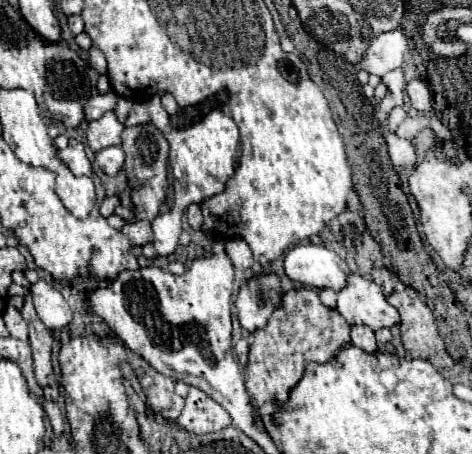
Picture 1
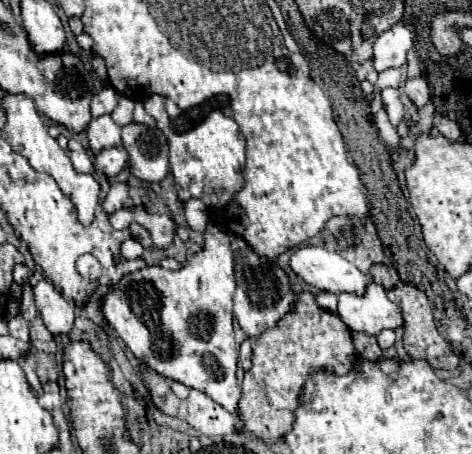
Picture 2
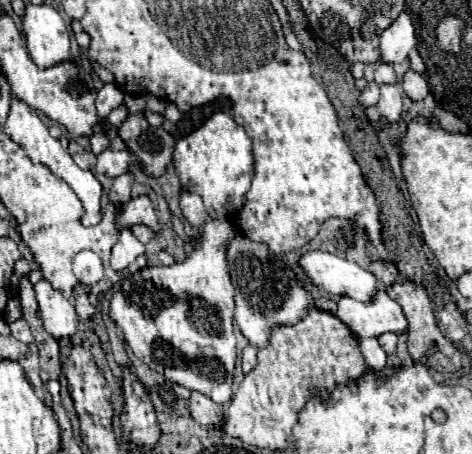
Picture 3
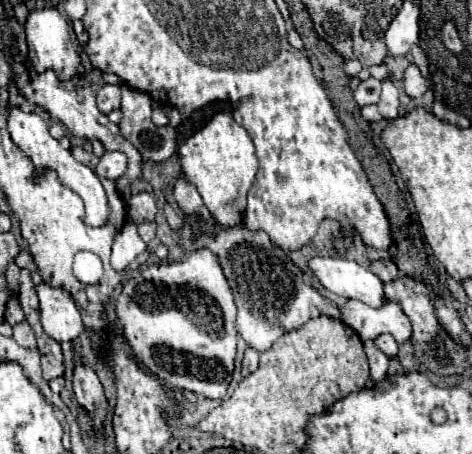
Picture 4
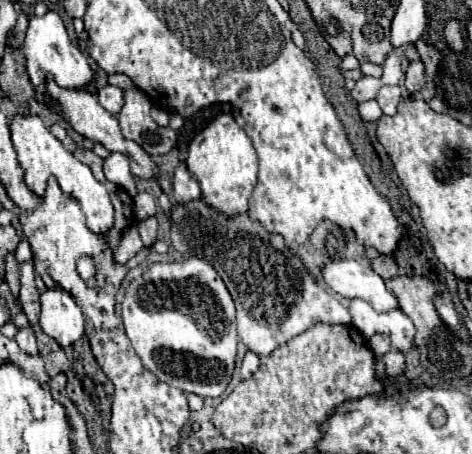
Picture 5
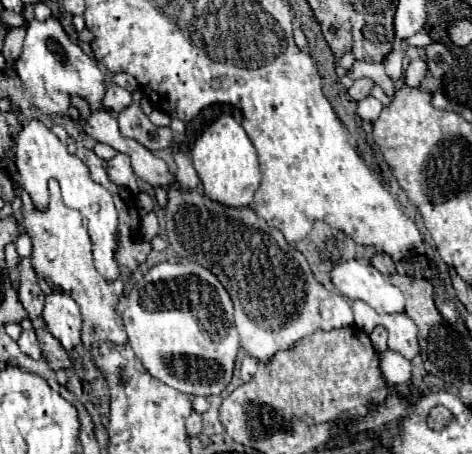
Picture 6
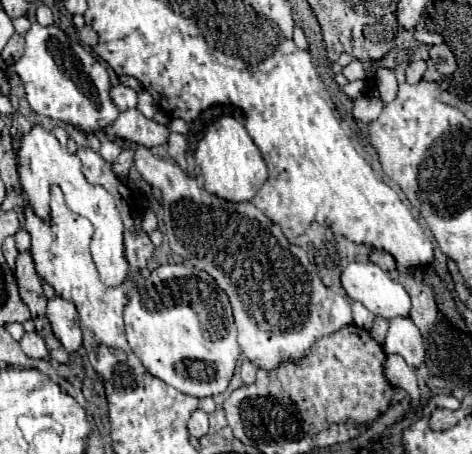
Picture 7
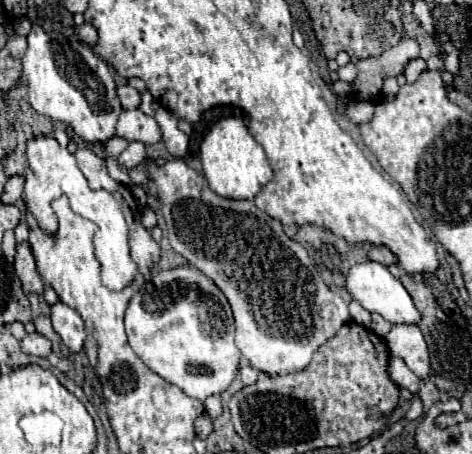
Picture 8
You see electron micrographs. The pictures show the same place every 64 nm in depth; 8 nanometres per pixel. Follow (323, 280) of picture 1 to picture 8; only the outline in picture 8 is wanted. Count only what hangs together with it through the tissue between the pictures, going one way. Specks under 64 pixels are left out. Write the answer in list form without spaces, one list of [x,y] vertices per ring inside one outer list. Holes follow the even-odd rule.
[[[368,260],[362,264],[354,264],[346,276],[346,290],[368,312],[378,312],[380,316],[384,316],[392,324],[400,324],[400,322],[402,324],[416,324],[420,320],[420,312],[414,308],[414,302],[412,302],[410,294],[406,292],[406,288],[402,286],[402,282],[396,280],[388,272],[388,268],[378,262]]]

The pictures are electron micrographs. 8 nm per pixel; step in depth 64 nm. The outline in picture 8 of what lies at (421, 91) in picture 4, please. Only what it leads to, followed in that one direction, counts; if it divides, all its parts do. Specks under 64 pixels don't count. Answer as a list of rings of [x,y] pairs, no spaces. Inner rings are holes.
[[[414,58],[414,60],[408,62],[408,66],[404,70],[404,76],[406,76],[408,82],[414,82],[424,70],[426,70],[426,62],[422,58]]]

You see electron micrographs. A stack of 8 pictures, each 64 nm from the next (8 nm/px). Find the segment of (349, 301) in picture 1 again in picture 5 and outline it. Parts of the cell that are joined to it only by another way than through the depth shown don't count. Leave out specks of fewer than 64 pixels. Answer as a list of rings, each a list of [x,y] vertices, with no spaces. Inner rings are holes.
[[[352,300],[348,310],[352,316],[352,326],[366,340],[370,340],[374,334],[388,334],[394,350],[408,352],[414,346],[414,324],[400,308],[390,312],[376,312],[368,302]]]

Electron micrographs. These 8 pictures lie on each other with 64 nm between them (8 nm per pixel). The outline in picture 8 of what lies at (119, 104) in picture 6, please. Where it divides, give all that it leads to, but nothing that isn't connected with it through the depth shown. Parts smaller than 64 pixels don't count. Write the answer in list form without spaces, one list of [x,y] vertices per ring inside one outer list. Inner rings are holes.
[[[118,86],[116,92],[118,92],[120,104],[122,104],[124,110],[138,108],[138,104],[140,104],[140,94],[138,94],[136,88],[132,88],[132,86]]]

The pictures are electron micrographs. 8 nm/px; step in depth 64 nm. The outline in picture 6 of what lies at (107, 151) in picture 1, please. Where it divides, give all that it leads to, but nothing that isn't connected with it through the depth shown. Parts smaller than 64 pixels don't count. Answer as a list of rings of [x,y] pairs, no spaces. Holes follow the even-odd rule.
[[[116,154],[112,160],[108,160],[108,168],[106,168],[110,180],[118,186],[124,186],[124,188],[138,188],[136,186],[136,176],[132,172],[132,166],[130,166],[130,158],[124,156],[124,154]]]

